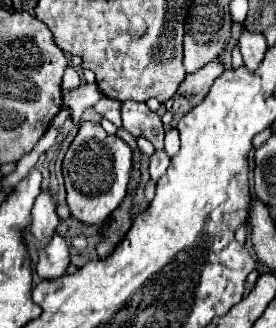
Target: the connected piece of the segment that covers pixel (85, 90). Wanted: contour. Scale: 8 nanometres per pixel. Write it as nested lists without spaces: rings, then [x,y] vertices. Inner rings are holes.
[[[96,83],[80,86],[78,90],[62,92],[63,106],[71,108],[71,118],[79,125],[83,112],[103,97]]]

